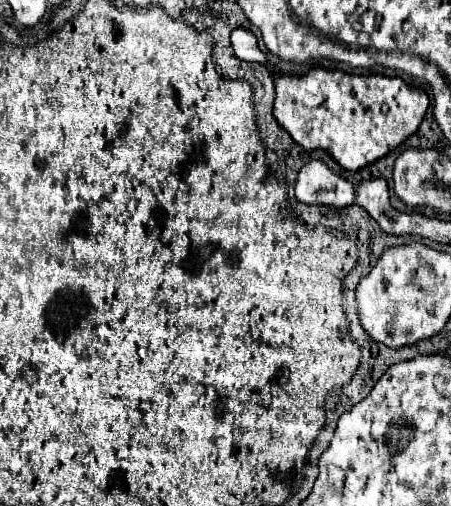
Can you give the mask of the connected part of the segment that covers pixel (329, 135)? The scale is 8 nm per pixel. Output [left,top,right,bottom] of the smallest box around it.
[273,68,429,170]

